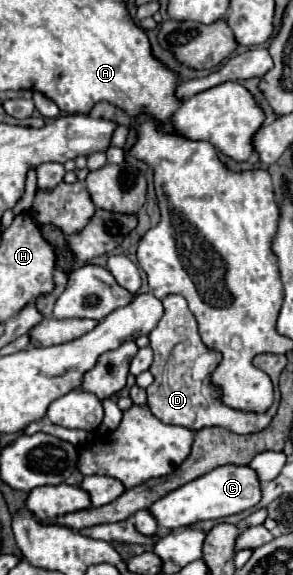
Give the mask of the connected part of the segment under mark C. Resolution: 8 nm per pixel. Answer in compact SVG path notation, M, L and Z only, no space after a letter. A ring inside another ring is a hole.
M227 464L169 492L167 496L159 498L149 510L157 518L159 528L173 530L173 528L195 524L199 520L217 520L223 516L239 514L243 510L253 508L259 500L261 500L261 482L257 472L251 466Z

